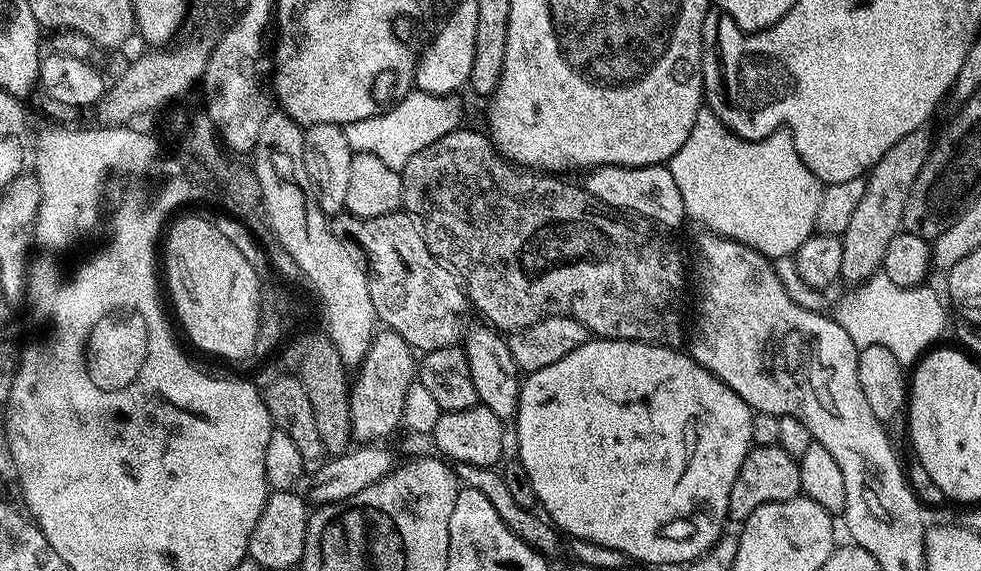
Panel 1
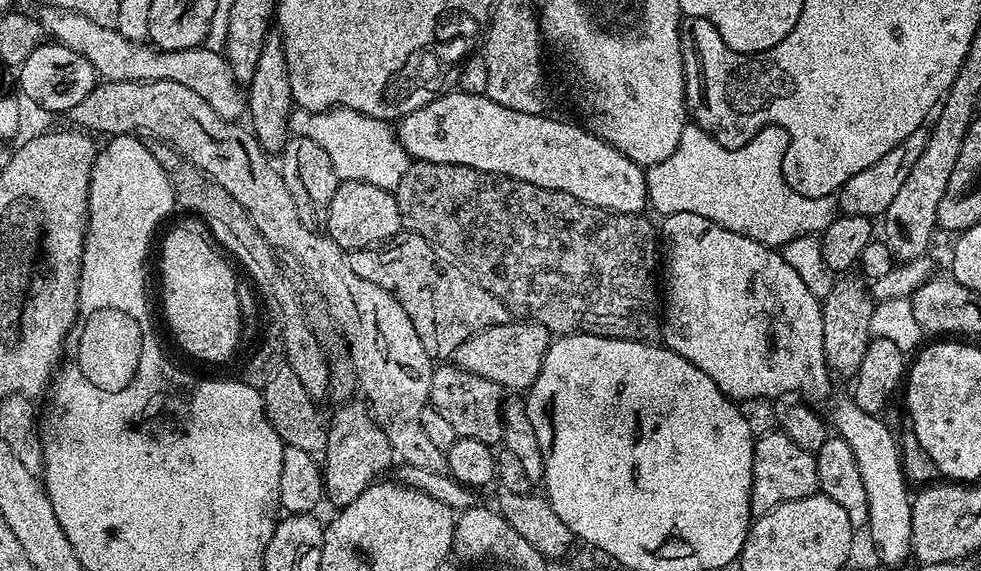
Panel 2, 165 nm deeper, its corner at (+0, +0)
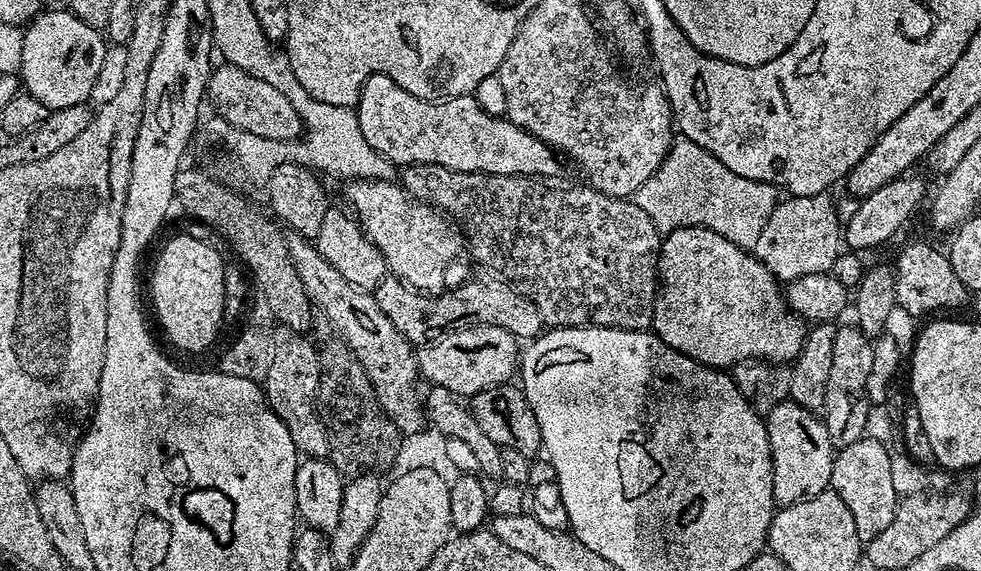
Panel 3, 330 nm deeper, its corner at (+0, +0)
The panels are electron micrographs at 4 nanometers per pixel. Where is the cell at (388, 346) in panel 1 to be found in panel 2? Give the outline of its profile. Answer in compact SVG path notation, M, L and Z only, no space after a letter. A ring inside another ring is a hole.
M344 402L332 416L332 424L327 425L326 458L322 461L324 474L324 491L327 503L333 504L333 509L345 508L362 490L377 483L380 476L394 461L394 453L384 431L378 426L372 410L367 403Z

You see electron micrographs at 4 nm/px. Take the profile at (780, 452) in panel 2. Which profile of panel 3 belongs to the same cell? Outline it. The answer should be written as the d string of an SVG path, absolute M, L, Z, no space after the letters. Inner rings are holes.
M789 398L778 406L774 406L774 410L770 410L766 414L764 425L766 426L766 434L770 438L770 454L772 455L773 505L777 509L794 506L798 502L806 502L818 494L829 491L832 482L834 449L823 419L817 413L809 411L808 408L798 406Z

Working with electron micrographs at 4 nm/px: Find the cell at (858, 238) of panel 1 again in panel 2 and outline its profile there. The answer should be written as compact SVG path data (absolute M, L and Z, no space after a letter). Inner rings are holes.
M848 278L837 279L834 290L822 297L822 334L829 369L837 377L840 375L852 378L862 366L866 346L874 339L870 326L874 301L863 279L844 279Z

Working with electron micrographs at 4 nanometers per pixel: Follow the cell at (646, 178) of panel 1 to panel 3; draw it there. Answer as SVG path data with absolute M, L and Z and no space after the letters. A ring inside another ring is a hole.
M374 74L362 86L360 101L356 103L355 114L362 134L378 154L391 160L393 165L437 164L455 172L485 172L491 176L534 176L556 178L560 172L561 157L546 142L534 134L514 126L507 118L491 116L478 106L475 95L454 96L439 102L423 100L398 86L386 74Z

